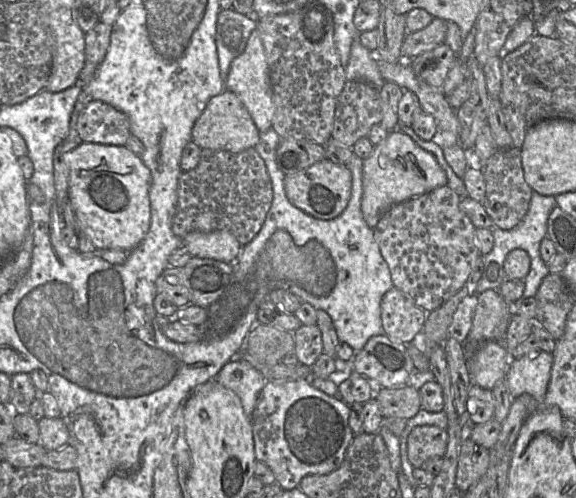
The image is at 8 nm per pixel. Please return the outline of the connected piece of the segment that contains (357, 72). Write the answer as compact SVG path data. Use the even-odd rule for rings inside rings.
M359 35L351 45L345 75L348 81L363 80L377 87L385 82L380 74L376 55L361 44Z

